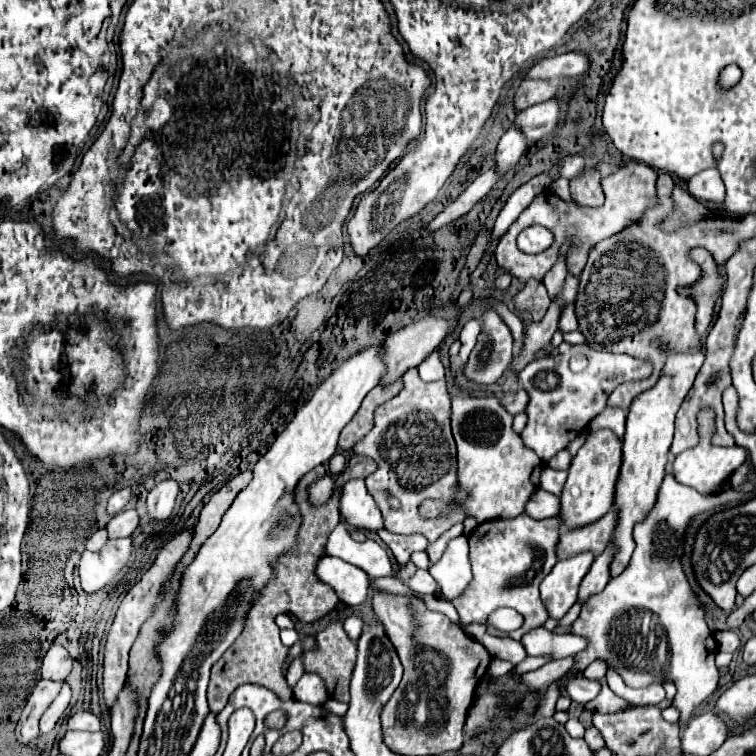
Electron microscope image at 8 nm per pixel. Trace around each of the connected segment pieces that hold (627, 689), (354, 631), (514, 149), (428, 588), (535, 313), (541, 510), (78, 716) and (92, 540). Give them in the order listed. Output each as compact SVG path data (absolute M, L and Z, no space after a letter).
M607 672L605 677L609 688L629 704L643 706L643 704L659 704L661 700L665 700L665 690L659 682L645 686L645 688L631 688L631 686L623 684L623 678L619 676L619 672Z
M351 612L347 618L345 618L345 630L347 630L347 634L351 634L351 638L357 642L357 638L361 636L361 628L363 628L363 620L361 620L361 616L357 614L357 612Z
M511 126L499 140L497 146L497 156L495 156L495 164L501 172L507 172L511 166L515 166L519 162L519 158L525 154L527 150L527 138L523 136L521 128Z
M417 570L411 578L405 580L405 584L413 592L419 592L419 594L435 594L435 590L437 590L435 578L429 574L429 570Z
M531 278L525 288L515 296L515 306L517 310L527 310L531 312L533 320L539 322L543 318L543 314L547 312L549 308L549 296L547 296L547 290L543 286L543 282Z
M543 488L535 490L535 494L531 496L531 500L525 506L525 512L531 514L537 520L545 520L551 516L559 514L559 498L555 494L545 492Z
M77 710L73 716L69 716L67 728L69 730L99 730L101 722L95 714L91 714L87 710Z
M99 528L86 541L86 549L91 552L99 552L99 550L101 550L101 546L104 546L107 541L108 541L108 533L106 528Z

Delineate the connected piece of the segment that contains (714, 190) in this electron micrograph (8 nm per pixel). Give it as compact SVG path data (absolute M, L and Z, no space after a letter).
M715 168L703 170L699 174L695 174L689 182L687 182L687 190L691 196L695 196L697 200L705 200L705 202L714 202L722 204L725 199L725 186L718 171Z

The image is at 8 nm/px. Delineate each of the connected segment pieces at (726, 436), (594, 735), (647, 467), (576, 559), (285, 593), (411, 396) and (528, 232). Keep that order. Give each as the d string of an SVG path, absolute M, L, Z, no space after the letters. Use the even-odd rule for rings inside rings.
M717 428L715 434L713 434L713 438L711 438L711 442L713 442L715 446L733 446L733 444L735 444L735 442L733 442L733 436L731 436L725 428Z
M595 726L585 728L585 742L587 742L593 750L597 750L597 748L601 748L601 746L605 744L605 740L601 738L601 734L599 734L599 730L597 730Z
M697 350L691 354L683 352L667 352L665 354L665 366L661 370L661 376L657 384L631 402L629 414L627 414L627 430L623 436L623 466L617 480L617 492L615 502L619 508L619 524L613 534L613 542L617 544L617 554L611 562L611 576L619 576L625 566L631 560L631 554L635 550L635 542L631 536L631 530L635 522L643 520L651 506L655 504L659 484L665 476L665 464L667 464L667 452L673 440L673 422L675 414L687 396L687 392L693 386L693 380L701 368L705 359L704 350Z
M581 552L571 558L559 560L553 570L541 582L541 600L551 618L563 618L567 610L577 602L577 590L583 576L589 572L595 556Z
M319 465L311 470L309 474L305 474L297 484L295 494L297 494L297 502L299 502L301 514L303 514L303 524L299 528L299 548L291 554L285 554L281 558L281 562L275 566L275 578L271 580L271 584L267 584L267 588L263 590L263 596L251 608L241 636L221 656L221 660L211 668L211 682L209 682L209 688L207 688L207 700L209 700L209 708L213 712L221 712L225 708L227 698L231 696L231 692L237 686L247 684L247 682L261 684L261 686L273 690L283 700L291 698L293 690L287 684L285 674L283 674L283 666L287 662L289 648L285 648L283 642L279 640L279 626L275 624L275 616L281 614L281 612L285 612L285 614L291 612L303 622L313 622L315 618L325 616L327 612L331 612L337 604L337 596L335 596L333 588L329 588L327 584L321 584L315 578L315 572L313 572L317 560L321 558L327 536L331 534L331 530L341 520L339 514L337 514L337 506L333 506L333 498L329 498L321 506L315 506L315 504L309 502L309 492L307 492L309 486L326 474L326 468Z
M417 368L407 370L403 374L403 382L403 390L375 410L373 430L353 446L353 452L373 458L377 462L377 470L367 476L365 484L383 514L385 528L395 534L419 532L427 536L429 542L433 542L453 524L467 518L461 506L453 508L449 514L443 514L437 520L425 520L419 514L419 506L427 498L465 502L465 492L457 482L455 442L449 426L449 392L445 380L425 384L419 378ZM389 496L397 498L401 502L401 508L391 508Z
M529 226L517 238L517 246L527 254L539 254L545 248L549 248L551 242L553 242L553 234L543 226Z

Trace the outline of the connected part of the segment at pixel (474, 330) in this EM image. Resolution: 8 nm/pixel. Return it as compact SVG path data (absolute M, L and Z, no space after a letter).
M469 320L461 332L459 332L459 340L461 340L461 350L459 350L459 360L465 364L469 360L471 350L477 344L477 336L481 332L481 322L479 320Z

